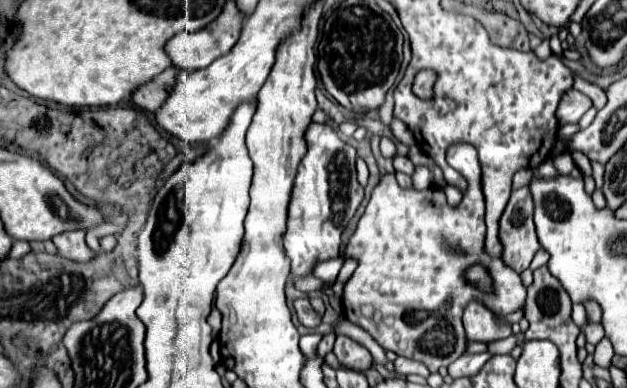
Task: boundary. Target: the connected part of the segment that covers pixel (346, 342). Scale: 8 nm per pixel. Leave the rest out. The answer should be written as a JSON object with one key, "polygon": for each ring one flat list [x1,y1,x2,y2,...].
{"polygon":[[336,337,334,343,334,355,338,357,338,361,354,371,368,371,370,367,370,351,366,347,362,347,360,343,356,343,350,337]]}

